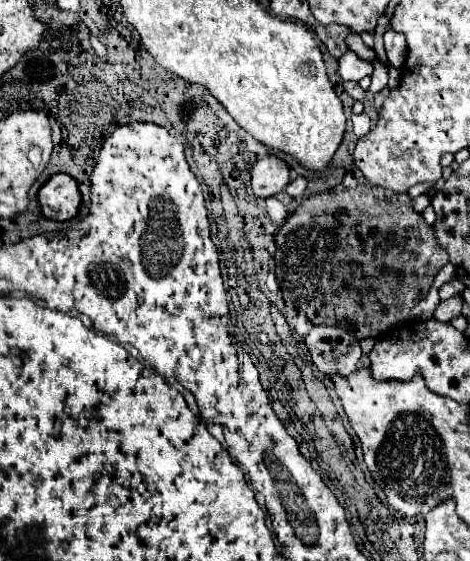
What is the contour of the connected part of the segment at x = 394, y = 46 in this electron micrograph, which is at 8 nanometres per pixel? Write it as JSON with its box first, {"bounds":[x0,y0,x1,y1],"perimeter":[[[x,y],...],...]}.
{"bounds":[383,29,407,67],"perimeter":[[[387,29],[383,33],[383,41],[385,41],[385,51],[387,51],[387,59],[391,65],[399,67],[405,63],[407,57],[407,45],[405,45],[405,37],[401,37],[401,33]]]}

